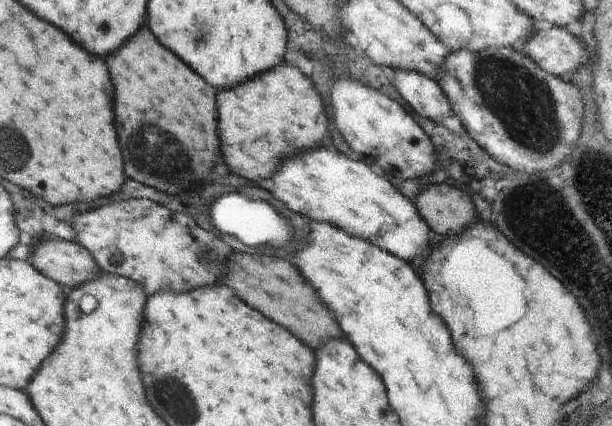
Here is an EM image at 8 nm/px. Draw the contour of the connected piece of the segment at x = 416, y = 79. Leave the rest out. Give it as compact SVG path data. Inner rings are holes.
M393 70L394 86L407 104L419 116L442 124L447 116L454 114L448 98L438 85L438 81L415 71Z

